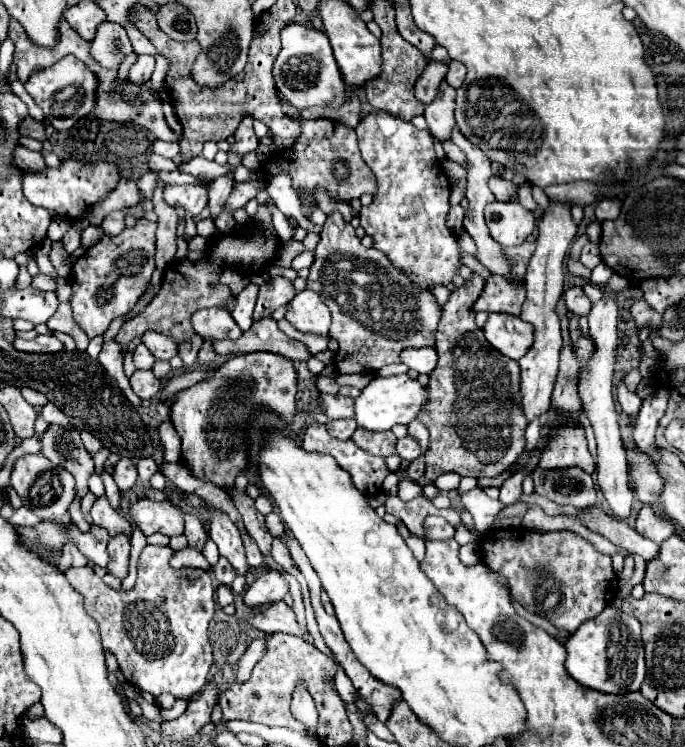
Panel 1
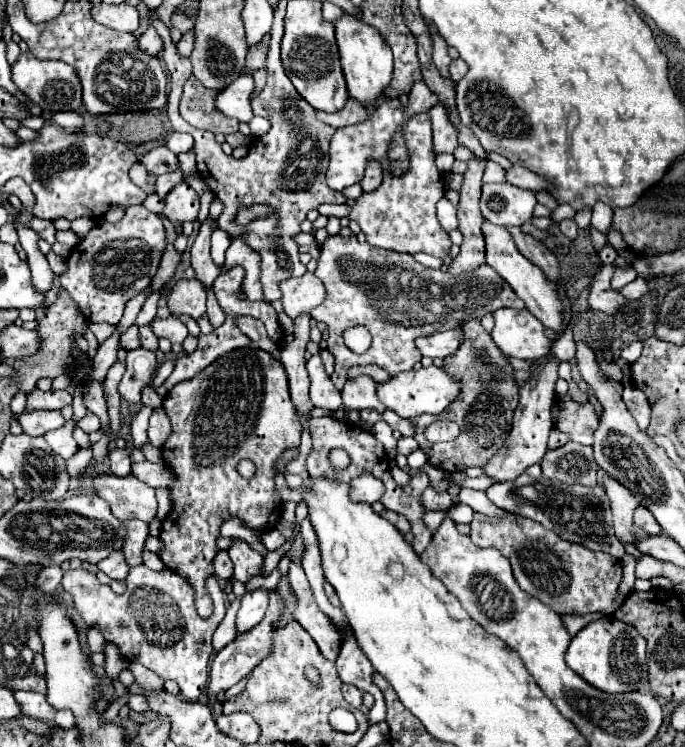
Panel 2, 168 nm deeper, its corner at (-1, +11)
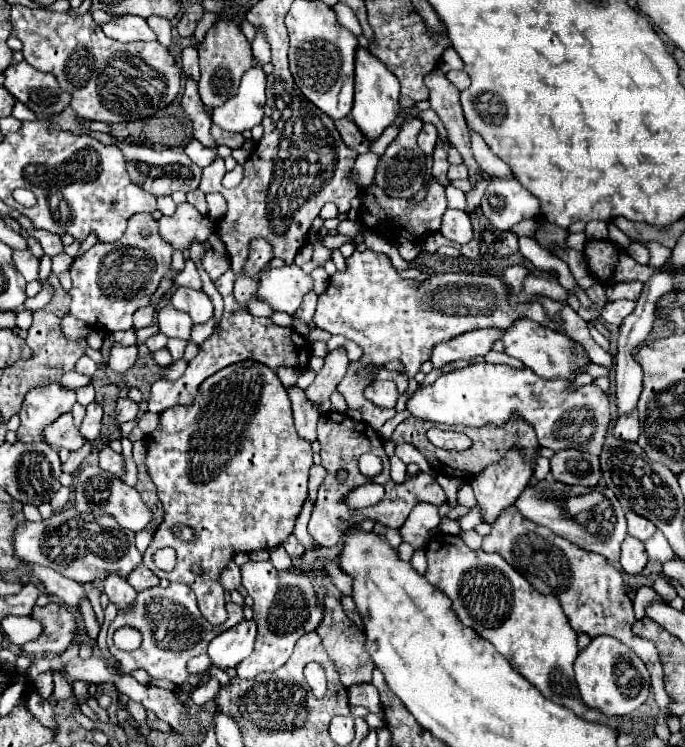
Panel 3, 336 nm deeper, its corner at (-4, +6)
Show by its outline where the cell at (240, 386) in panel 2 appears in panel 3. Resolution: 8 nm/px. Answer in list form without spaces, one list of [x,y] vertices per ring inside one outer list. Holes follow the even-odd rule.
[[[243,360],[209,376],[199,386],[199,394],[191,406],[173,406],[165,410],[161,414],[159,430],[147,436],[147,448],[147,472],[157,486],[159,500],[163,502],[165,520],[145,550],[143,564],[159,578],[187,584],[197,596],[201,614],[213,626],[219,626],[227,618],[223,600],[225,590],[219,576],[233,554],[263,548],[271,550],[285,542],[293,532],[299,510],[307,500],[307,474],[313,464],[311,444],[301,438],[293,426],[291,402],[277,374],[261,362]],[[177,524],[193,530],[193,544],[183,544],[183,540],[173,532]],[[165,546],[177,550],[177,566],[171,572],[161,572],[153,562],[155,550]],[[193,564],[201,566],[201,574],[193,572]]]

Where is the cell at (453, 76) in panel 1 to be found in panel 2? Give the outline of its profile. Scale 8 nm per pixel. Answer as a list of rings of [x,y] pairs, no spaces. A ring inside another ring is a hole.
[[[456,59],[456,61],[452,61],[452,63],[450,63],[448,71],[450,71],[452,81],[454,81],[454,83],[458,83],[458,81],[468,73],[468,65],[466,65],[462,59]]]

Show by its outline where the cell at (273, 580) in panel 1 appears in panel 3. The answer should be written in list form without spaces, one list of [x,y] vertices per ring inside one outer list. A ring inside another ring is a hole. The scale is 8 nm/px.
[[[243,620],[235,628],[225,630],[221,636],[213,638],[209,642],[209,658],[213,660],[213,666],[225,670],[235,668],[241,660],[245,660],[253,652],[257,636],[257,626],[253,620]]]

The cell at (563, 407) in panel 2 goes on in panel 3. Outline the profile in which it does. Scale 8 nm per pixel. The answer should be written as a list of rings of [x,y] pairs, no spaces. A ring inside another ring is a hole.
[[[475,362],[461,370],[439,376],[429,386],[421,386],[415,394],[411,394],[407,398],[405,410],[415,418],[429,420],[435,424],[449,424],[449,426],[453,426],[453,424],[463,424],[463,426],[505,424],[513,414],[519,414],[523,420],[527,420],[535,428],[539,446],[553,448],[555,452],[565,450],[565,448],[579,448],[579,450],[585,450],[591,454],[599,454],[601,446],[603,446],[603,438],[605,438],[605,426],[609,426],[609,418],[613,418],[609,414],[609,410],[611,410],[609,398],[605,398],[605,394],[601,394],[601,390],[597,390],[597,386],[593,386],[593,384],[585,384],[575,390],[571,390],[569,386],[571,386],[569,380],[561,380],[561,378],[545,380],[529,368],[515,370],[505,364]]]

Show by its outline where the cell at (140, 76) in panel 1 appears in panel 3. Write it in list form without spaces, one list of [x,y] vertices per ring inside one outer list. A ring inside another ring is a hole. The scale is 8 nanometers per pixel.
[[[151,16],[151,18],[147,18],[147,22],[155,30],[157,42],[161,46],[169,48],[169,44],[171,44],[171,22],[165,20],[165,18],[161,18],[161,16]]]

